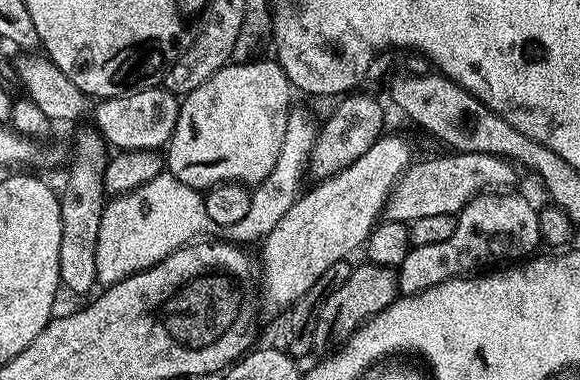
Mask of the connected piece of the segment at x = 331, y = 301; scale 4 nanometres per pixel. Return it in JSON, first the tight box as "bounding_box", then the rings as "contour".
{"bounding_box":[314,262,399,350],"contour":[[[363,262],[360,268],[352,267],[348,281],[337,286],[337,290],[327,293],[314,319],[315,348],[331,350],[342,345],[366,320],[372,320],[374,316],[381,314],[381,310],[389,307],[399,295],[399,281],[392,269],[370,262]]]}

